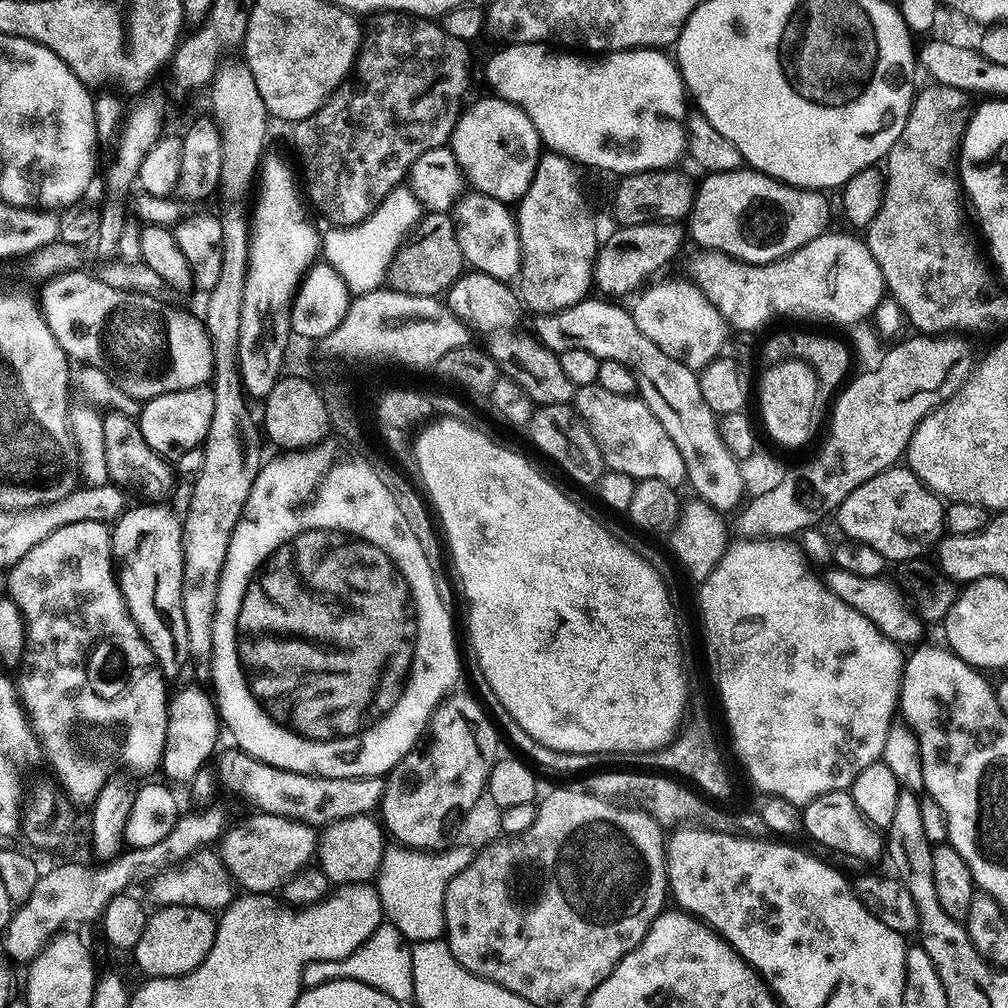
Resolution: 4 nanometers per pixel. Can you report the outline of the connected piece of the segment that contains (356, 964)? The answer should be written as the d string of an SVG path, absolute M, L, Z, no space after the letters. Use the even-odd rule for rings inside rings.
M391 922L381 923L368 941L354 950L354 954L341 960L311 960L304 968L304 988L322 986L331 980L357 980L366 986L374 986L374 990L382 990L382 994L390 994L395 1000L411 1001L414 996L412 944Z

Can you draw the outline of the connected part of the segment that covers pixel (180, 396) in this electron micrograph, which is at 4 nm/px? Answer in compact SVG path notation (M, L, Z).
M208 384L178 389L143 401L138 417L142 438L159 456L179 458L191 448L199 448L210 430L210 418L214 418L214 394Z

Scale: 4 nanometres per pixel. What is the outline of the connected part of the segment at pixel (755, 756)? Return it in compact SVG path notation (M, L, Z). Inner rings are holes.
M740 538L729 543L722 558L714 566L714 570L705 580L699 581L700 624L704 627L704 652L708 655L708 664L712 667L713 678L716 679L716 692L720 695L721 706L724 707L728 736L732 739L732 748L736 751L741 766L748 771L749 778L760 787L761 793L781 796L791 804L803 806L815 796L821 796L839 788L847 789L852 779L863 768L883 757L886 734L890 734L900 703L902 652L900 656L901 645L884 634L870 618L854 610L854 606L842 602L842 598L833 594L825 586L823 579L817 573L815 576L800 561L801 553L795 548L796 553L788 544L791 543L780 538L759 540Z

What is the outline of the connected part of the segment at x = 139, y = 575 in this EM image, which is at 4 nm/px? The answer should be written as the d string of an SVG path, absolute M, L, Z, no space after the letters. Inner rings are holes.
M140 504L124 511L110 531L120 592L160 671L172 678L190 664L186 650L186 618L182 615L184 521L181 513L164 504Z

